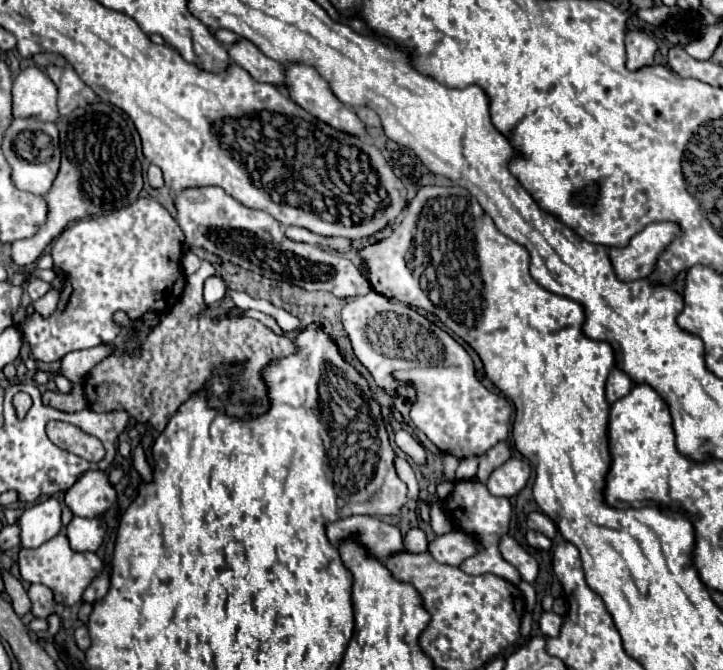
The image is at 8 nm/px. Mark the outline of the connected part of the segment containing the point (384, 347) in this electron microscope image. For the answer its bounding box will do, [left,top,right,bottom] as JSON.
[343,292,511,456]

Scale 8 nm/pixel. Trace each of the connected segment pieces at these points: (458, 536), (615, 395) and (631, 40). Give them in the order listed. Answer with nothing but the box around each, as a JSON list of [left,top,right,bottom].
[[429,532,477,566],[607,368,633,404],[625,30,657,70]]

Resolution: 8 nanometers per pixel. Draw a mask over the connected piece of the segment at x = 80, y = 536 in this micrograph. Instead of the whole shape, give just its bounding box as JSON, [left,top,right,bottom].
[67,518,105,552]

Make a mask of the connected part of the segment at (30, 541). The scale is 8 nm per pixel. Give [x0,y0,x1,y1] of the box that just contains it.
[19,498,61,548]

